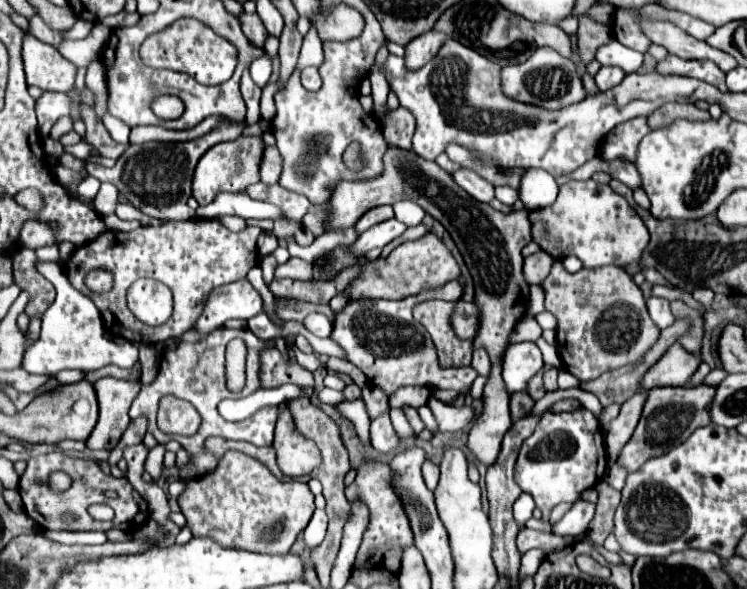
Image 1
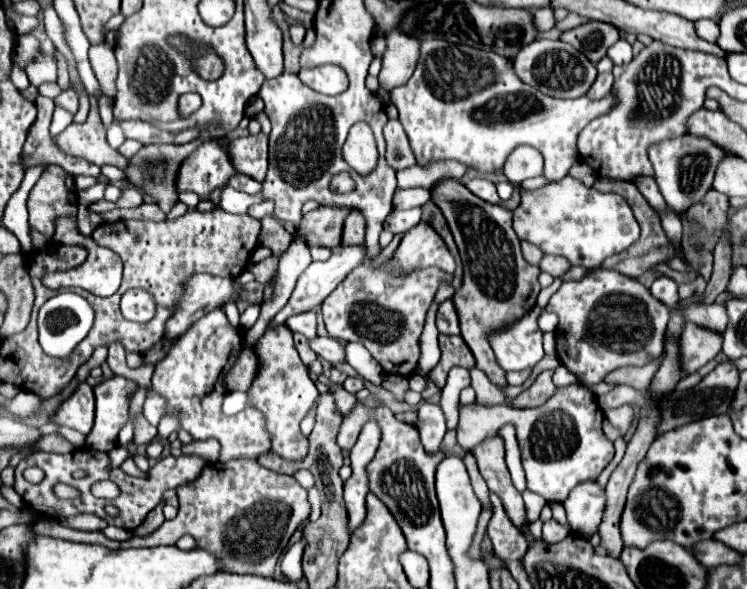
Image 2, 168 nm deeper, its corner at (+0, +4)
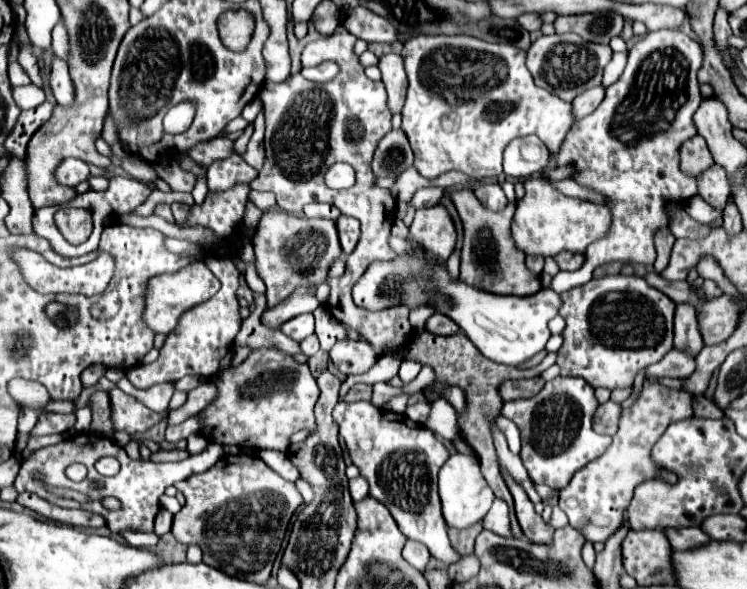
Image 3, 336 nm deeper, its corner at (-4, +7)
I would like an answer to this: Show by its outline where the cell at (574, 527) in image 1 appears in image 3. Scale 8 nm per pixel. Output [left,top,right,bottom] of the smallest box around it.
[560,379,692,543]

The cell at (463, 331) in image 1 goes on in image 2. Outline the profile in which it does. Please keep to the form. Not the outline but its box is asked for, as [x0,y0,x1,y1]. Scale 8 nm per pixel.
[436,300,460,334]

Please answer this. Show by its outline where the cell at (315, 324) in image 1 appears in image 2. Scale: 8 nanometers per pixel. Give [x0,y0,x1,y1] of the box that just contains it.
[286,312,316,338]

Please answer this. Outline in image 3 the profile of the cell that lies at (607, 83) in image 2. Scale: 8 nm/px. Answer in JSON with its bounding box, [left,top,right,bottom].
[572,85,606,121]

